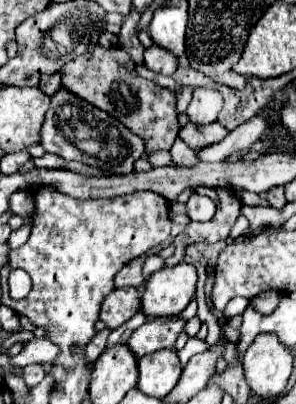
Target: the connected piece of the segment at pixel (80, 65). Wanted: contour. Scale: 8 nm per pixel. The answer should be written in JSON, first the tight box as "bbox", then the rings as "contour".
{"bbox":[62,45,178,153],"contour":[[[96,45],[94,53],[84,53],[70,61],[62,69],[62,87],[68,87],[74,95],[96,103],[102,111],[116,115],[130,131],[146,141],[146,151],[154,153],[158,149],[170,149],[178,135],[178,113],[176,113],[176,93],[172,89],[160,87],[148,79],[142,79],[134,71],[132,57],[120,47],[104,49]]]}

